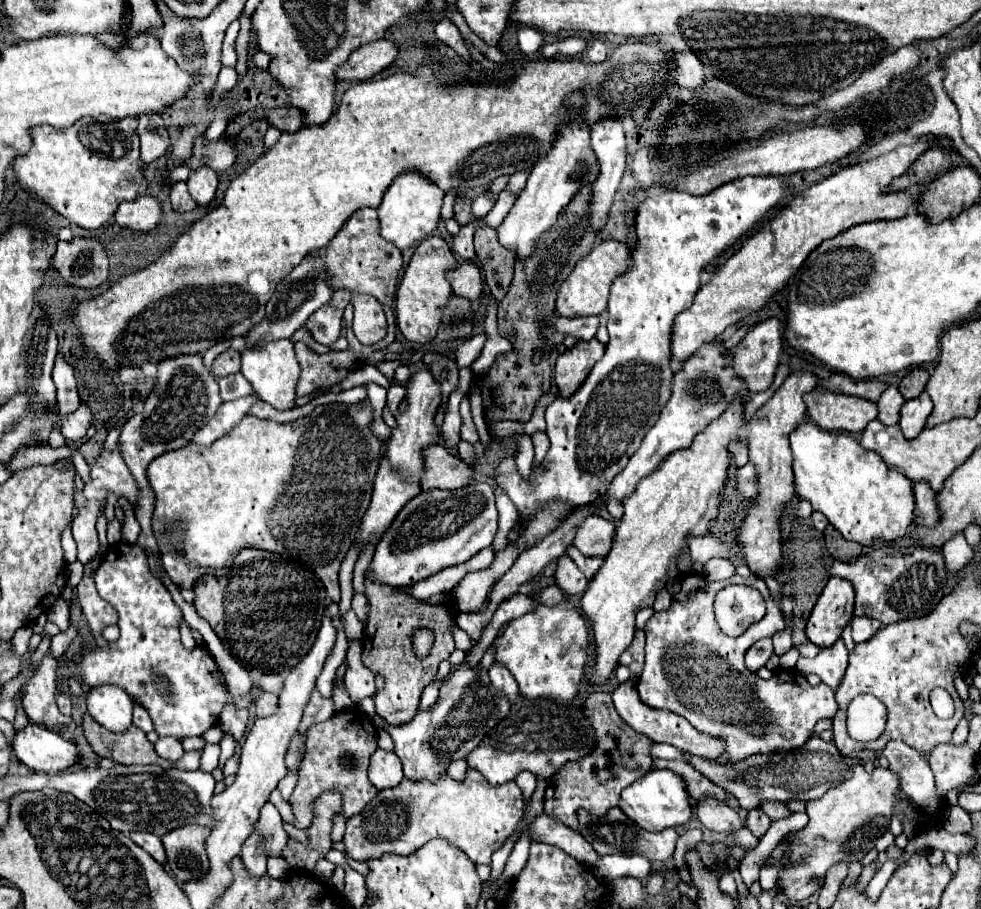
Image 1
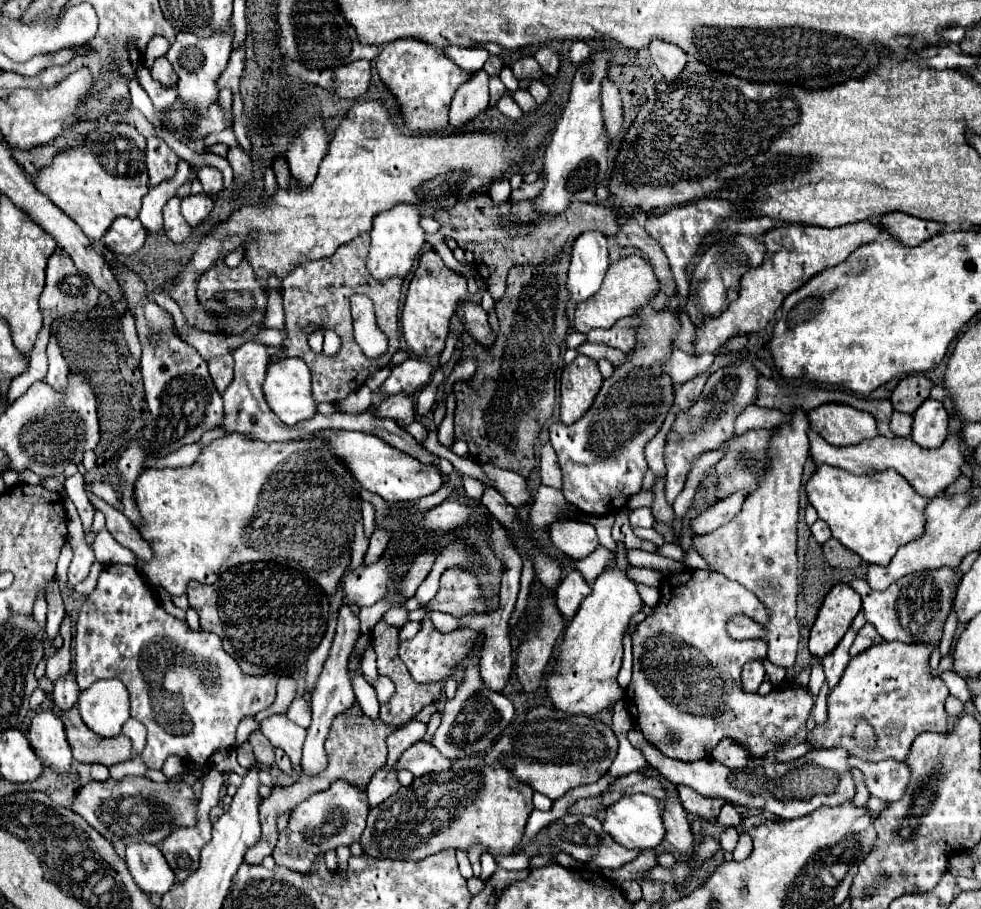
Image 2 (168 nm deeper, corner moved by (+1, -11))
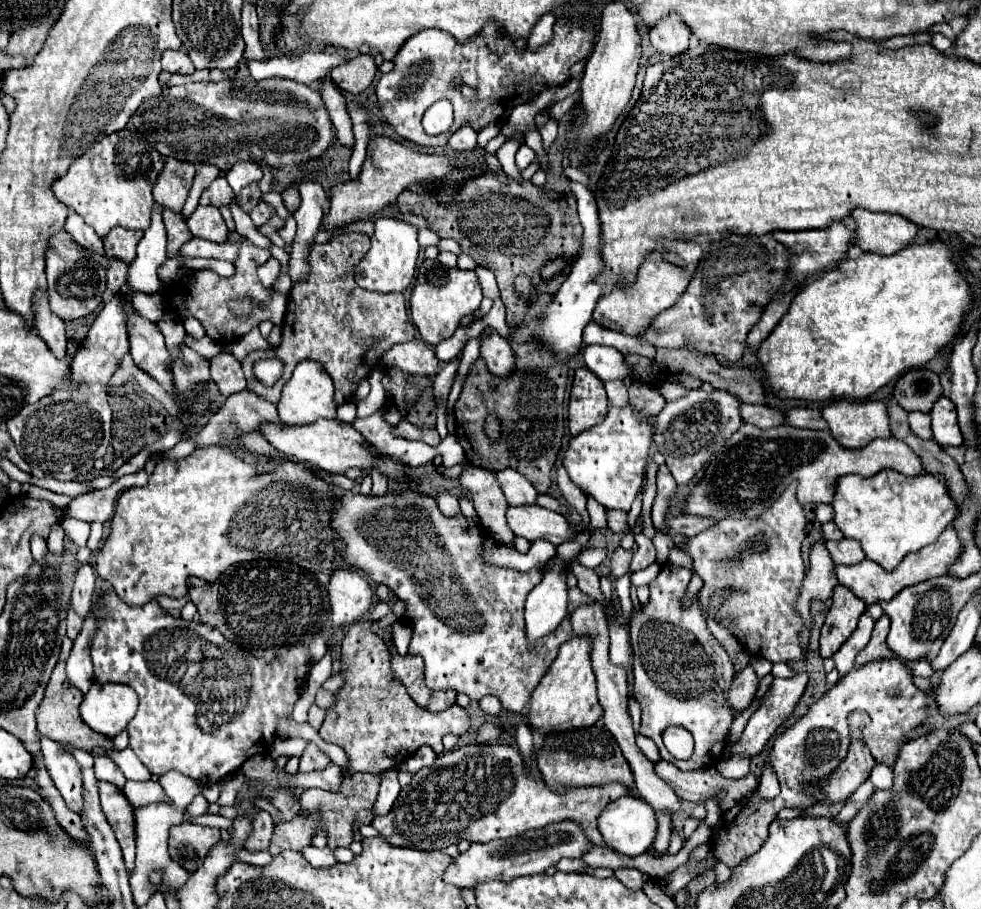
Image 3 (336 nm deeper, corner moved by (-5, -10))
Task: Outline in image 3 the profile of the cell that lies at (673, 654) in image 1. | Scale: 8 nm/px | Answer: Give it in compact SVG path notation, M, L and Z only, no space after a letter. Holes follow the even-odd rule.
M666 562L660 574L650 582L650 602L634 610L630 618L632 640L632 696L642 708L640 734L656 742L660 756L680 770L698 770L714 766L732 724L732 712L726 706L726 692L734 680L734 666L722 644L710 634L702 608L694 602L688 610L680 606L692 572L684 566ZM668 726L682 726L694 738L694 754L688 760L674 760L664 748L662 734Z

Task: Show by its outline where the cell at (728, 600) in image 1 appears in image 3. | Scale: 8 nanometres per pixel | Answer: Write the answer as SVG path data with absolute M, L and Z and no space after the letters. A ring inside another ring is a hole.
M792 482L782 496L756 520L722 520L712 528L686 540L686 546L676 546L690 554L692 570L702 578L700 606L708 616L710 598L714 592L730 588L732 594L722 602L714 620L724 622L746 652L766 658L768 662L788 662L802 656L798 644L800 620L794 612L794 602L804 580L800 544L804 540L804 510L796 500L796 484Z

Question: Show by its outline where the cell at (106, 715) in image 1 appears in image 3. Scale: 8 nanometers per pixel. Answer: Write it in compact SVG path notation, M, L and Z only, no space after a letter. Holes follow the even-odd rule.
M94 682L80 704L80 718L98 734L114 738L124 732L138 710L138 696L126 684Z

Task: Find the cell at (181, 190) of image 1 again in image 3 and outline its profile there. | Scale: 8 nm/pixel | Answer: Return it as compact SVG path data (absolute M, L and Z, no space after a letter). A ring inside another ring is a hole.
M162 210L162 220L166 226L166 234L168 234L168 258L174 258L180 250L180 246L184 242L188 242L192 238L186 222L182 220L180 214L174 214L172 210Z

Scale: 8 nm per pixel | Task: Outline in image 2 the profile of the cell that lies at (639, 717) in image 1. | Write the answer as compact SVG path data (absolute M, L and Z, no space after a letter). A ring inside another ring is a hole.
M722 739L712 751L710 751L710 757L718 763L724 763L726 767L732 767L732 769L740 769L746 765L748 761L748 753L736 745L734 741L730 739Z

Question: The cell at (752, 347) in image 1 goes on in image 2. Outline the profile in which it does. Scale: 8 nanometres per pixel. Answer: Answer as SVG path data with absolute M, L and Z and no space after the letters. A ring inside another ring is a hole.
M744 357L734 365L722 367L716 373L710 375L700 399L692 405L688 411L680 411L676 415L676 423L672 431L668 433L666 441L666 501L672 505L676 495L684 489L686 475L688 475L688 461L694 455L700 455L704 451L718 449L724 441L732 437L732 423L734 417L744 411L746 405L752 405L758 393L758 379L760 371L754 365L754 359Z

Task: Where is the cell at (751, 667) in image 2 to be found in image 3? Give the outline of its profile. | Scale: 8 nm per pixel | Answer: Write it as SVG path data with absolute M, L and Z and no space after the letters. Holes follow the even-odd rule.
M746 666L730 684L728 694L726 694L726 704L734 712L742 712L746 706L750 706L756 690L758 690L758 676L752 670L752 666Z

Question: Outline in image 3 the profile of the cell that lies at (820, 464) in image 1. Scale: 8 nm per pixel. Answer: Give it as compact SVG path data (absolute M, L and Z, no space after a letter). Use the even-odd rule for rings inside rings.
M880 470L870 478L846 474L838 480L832 506L836 512L834 522L844 536L858 540L866 558L888 572L894 570L906 554L936 542L942 530L958 516L958 506L948 494L946 480L930 472L918 478L906 478L896 470Z

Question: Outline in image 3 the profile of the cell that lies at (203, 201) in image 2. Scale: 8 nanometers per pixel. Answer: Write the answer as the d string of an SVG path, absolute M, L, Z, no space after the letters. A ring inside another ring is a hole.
M198 206L188 220L192 236L222 244L228 240L228 228L222 220L222 214L214 206Z

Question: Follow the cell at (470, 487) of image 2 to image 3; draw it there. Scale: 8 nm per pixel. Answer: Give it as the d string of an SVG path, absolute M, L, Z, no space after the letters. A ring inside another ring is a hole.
M538 504L509 507L506 518L515 536L524 537L528 541L546 538L554 546L558 546L574 538L564 516Z

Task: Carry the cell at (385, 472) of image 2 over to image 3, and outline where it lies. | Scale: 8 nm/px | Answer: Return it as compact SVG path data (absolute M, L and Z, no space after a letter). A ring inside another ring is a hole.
M318 420L306 426L274 426L274 422L266 422L266 426L262 426L262 430L258 430L278 452L314 464L326 472L332 474L344 474L346 468L368 468L368 464L372 468L380 468L386 476L396 476L400 478L404 472L404 466L400 462L394 462L390 458L376 458L370 450L370 446L364 442L362 434L358 434L354 430L352 424L340 422L340 420Z

